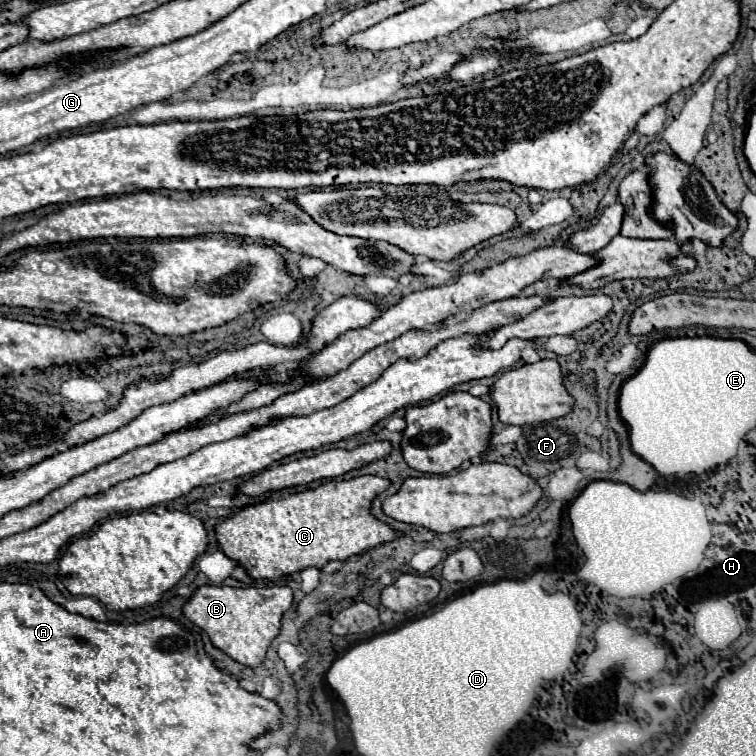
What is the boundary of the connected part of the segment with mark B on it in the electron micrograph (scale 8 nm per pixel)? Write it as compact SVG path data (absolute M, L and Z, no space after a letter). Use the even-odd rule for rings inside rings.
M217 584L199 586L193 596L183 606L185 618L195 626L205 630L211 644L225 652L229 658L257 668L265 660L269 642L279 634L281 616L289 610L293 602L293 592L289 586L267 586L267 588L229 588Z

